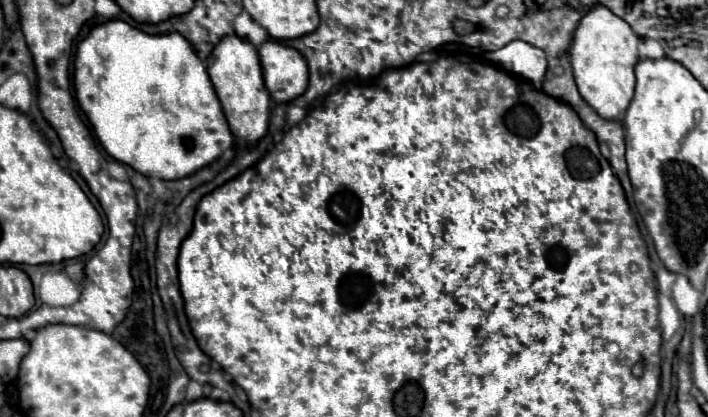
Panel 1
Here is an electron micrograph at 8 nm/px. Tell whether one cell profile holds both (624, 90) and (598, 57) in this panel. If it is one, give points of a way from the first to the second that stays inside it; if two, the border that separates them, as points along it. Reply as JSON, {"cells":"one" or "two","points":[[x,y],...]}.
{"cells":"one","points":[[620,79],[602,71]]}

